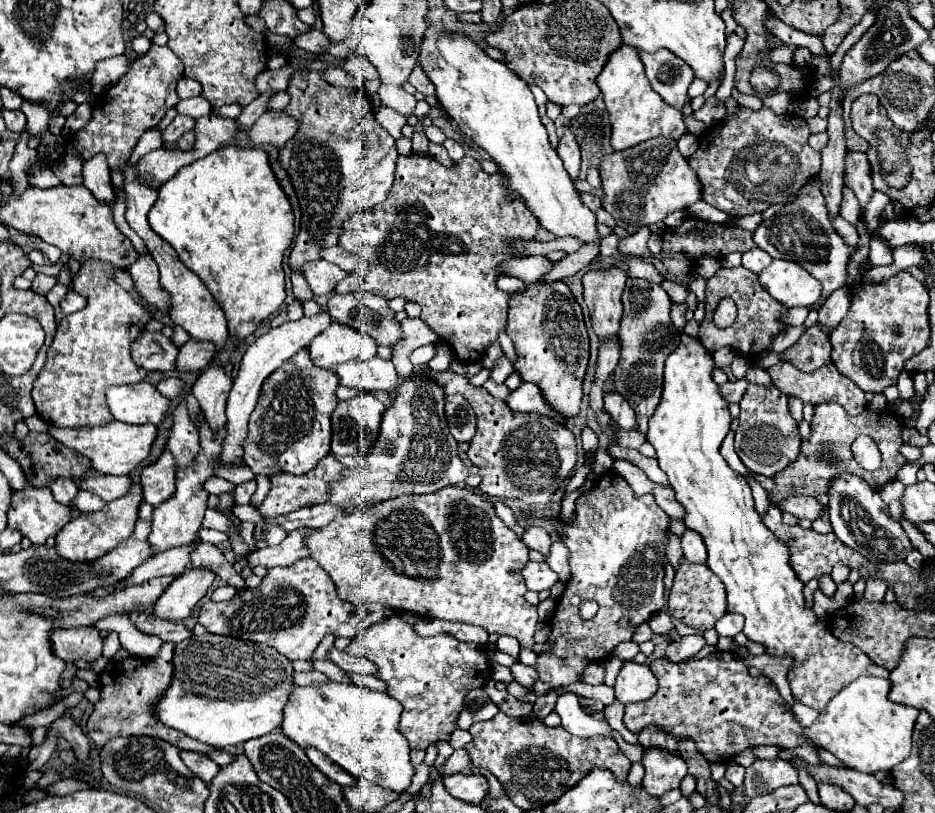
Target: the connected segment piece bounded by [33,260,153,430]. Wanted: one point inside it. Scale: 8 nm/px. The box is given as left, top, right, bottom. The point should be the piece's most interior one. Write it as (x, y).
(91, 352)

